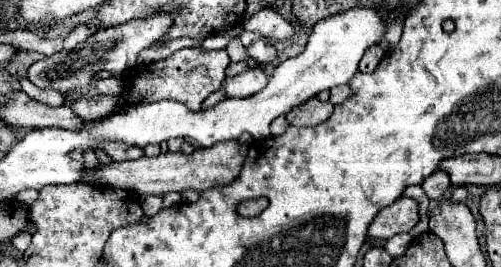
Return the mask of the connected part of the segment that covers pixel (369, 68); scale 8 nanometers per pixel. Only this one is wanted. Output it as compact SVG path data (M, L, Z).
M379 45L369 47L369 49L365 51L361 63L359 63L359 71L361 71L361 73L373 73L375 67L379 65L379 61L383 59L383 55L385 55L385 51L383 51Z

